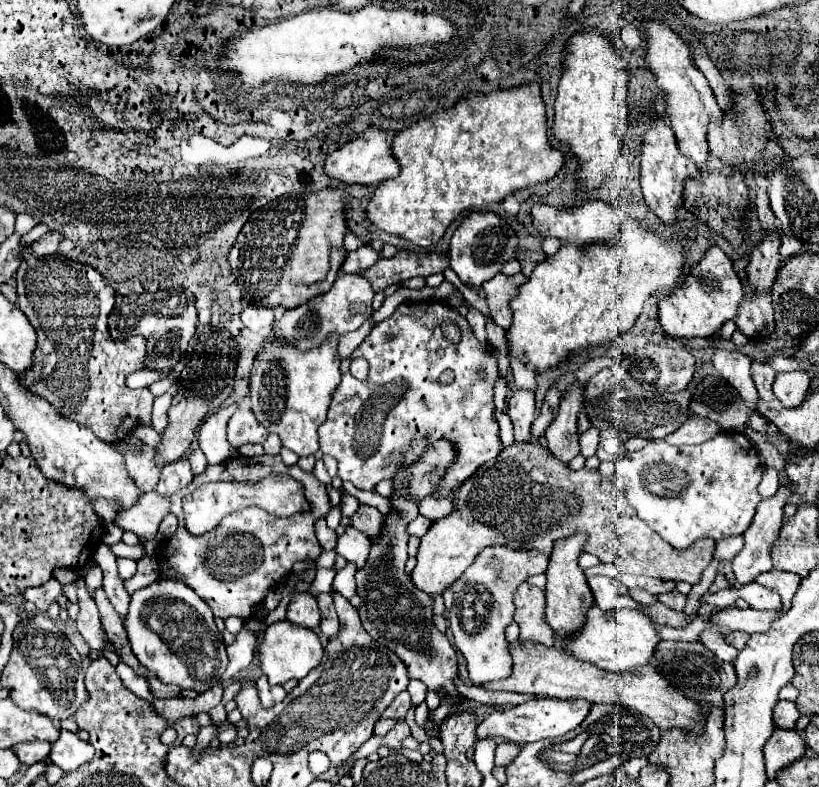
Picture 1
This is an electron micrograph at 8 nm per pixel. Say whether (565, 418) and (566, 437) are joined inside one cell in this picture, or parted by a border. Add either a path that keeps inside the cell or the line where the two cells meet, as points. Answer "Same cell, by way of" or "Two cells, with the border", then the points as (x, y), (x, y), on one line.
Same cell, by way of (563, 428)

